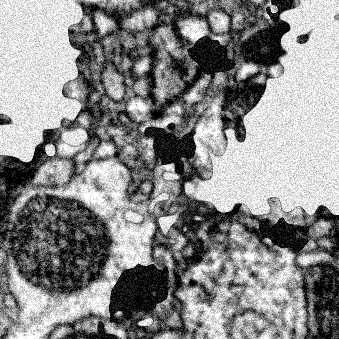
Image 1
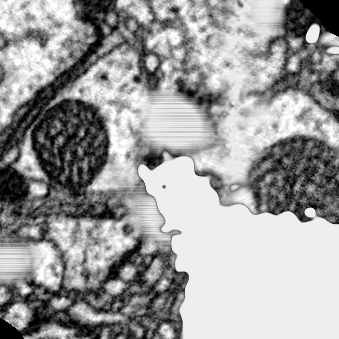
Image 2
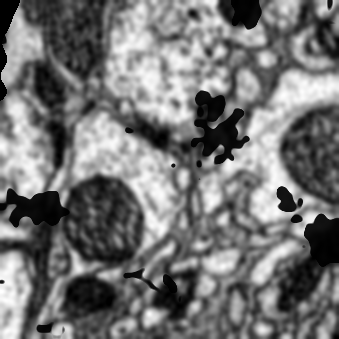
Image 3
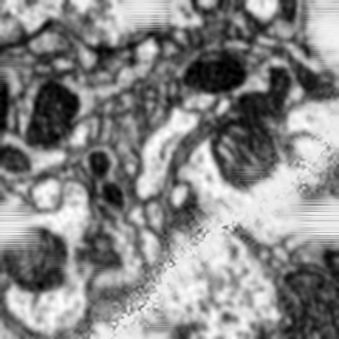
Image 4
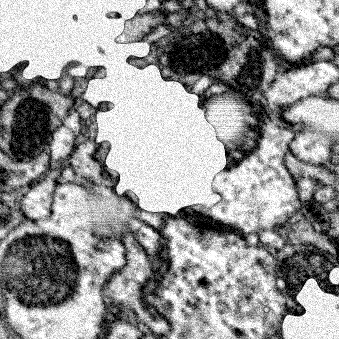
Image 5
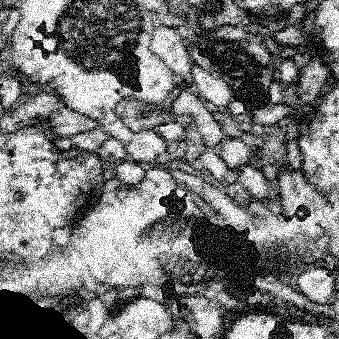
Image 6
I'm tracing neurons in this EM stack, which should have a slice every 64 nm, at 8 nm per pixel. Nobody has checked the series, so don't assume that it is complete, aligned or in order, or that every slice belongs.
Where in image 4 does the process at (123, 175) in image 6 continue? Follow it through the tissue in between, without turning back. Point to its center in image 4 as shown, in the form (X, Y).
(178, 197)

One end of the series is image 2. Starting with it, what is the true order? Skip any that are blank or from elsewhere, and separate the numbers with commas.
2, 1, 3, 6, 5, 4

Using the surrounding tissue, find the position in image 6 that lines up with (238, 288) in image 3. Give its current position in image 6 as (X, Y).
(234, 113)

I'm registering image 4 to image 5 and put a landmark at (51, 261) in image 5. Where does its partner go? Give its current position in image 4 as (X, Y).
(47, 253)

